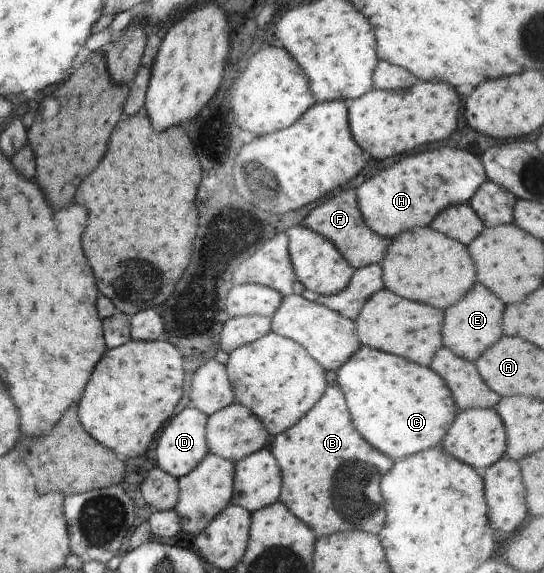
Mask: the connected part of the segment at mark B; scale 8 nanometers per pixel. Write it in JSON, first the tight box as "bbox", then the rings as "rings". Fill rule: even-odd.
{"bbox":[269,385,392,537],"rings":[[[327,385],[324,396],[316,402],[316,406],[294,423],[292,428],[280,432],[269,442],[272,456],[276,458],[282,478],[282,488],[279,501],[299,518],[306,526],[309,526],[317,537],[330,536],[336,532],[353,530],[366,530],[378,534],[384,524],[384,498],[380,496],[378,482],[380,478],[392,468],[392,460],[372,446],[356,432],[352,426],[345,398],[339,387]],[[358,470],[360,470],[360,504],[358,504]],[[374,480],[374,488],[368,490],[368,484]]]}

